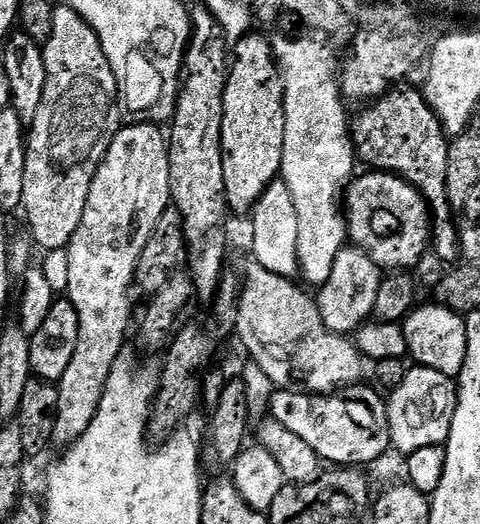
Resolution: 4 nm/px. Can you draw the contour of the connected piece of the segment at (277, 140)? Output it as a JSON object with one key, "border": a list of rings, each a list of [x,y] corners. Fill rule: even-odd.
{"border":[[[249,32],[235,43],[230,58],[228,83],[224,89],[224,115],[222,116],[222,176],[226,188],[226,200],[233,215],[247,215],[256,207],[256,201],[266,192],[271,182],[280,178],[282,148],[286,140],[286,116],[284,115],[284,81],[280,79],[280,67],[272,53],[272,43],[266,37]]]}

